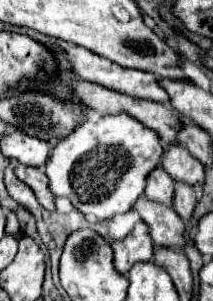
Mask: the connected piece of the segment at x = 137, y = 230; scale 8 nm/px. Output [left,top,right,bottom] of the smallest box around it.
[112,221,154,275]

